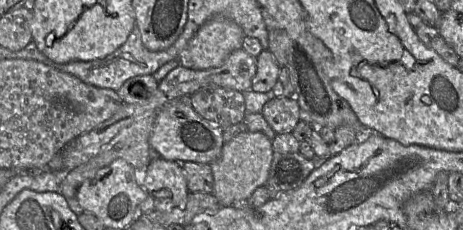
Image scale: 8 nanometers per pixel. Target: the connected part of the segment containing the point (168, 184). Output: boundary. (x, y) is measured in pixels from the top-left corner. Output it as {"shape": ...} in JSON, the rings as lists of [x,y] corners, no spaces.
{"shape":[[[162,157],[152,158],[142,171],[142,186],[154,198],[159,211],[184,205],[189,194],[183,165]]]}

